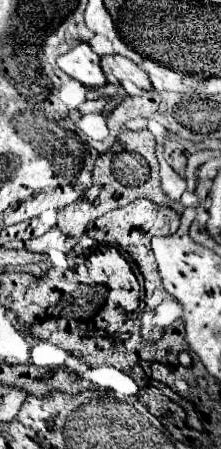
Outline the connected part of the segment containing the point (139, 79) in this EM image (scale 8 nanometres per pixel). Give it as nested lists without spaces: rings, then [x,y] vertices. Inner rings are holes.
[[[117,54],[115,56],[103,56],[101,58],[101,68],[103,68],[103,72],[113,74],[119,82],[131,80],[137,88],[151,90],[149,76],[135,62],[131,62],[129,58],[123,58],[123,56],[117,56]]]

